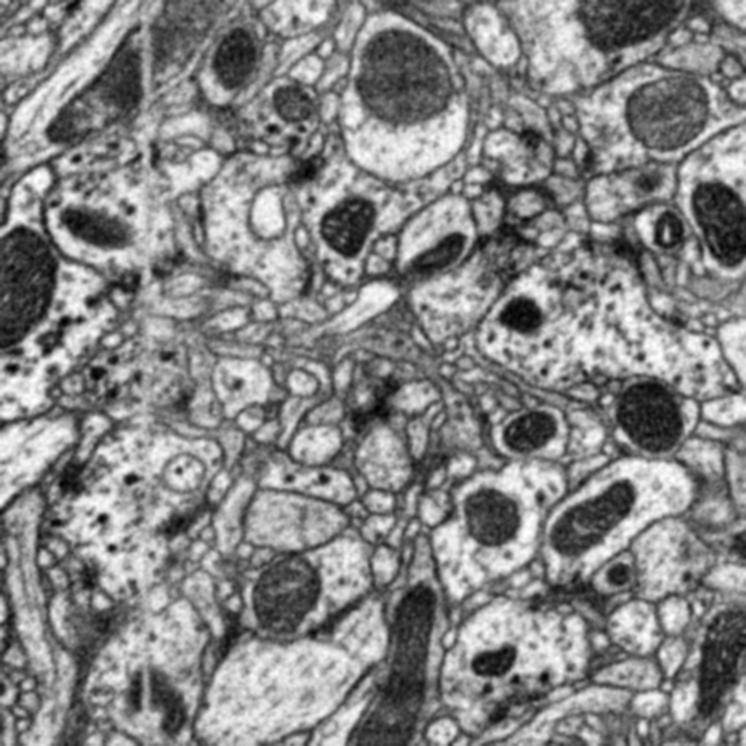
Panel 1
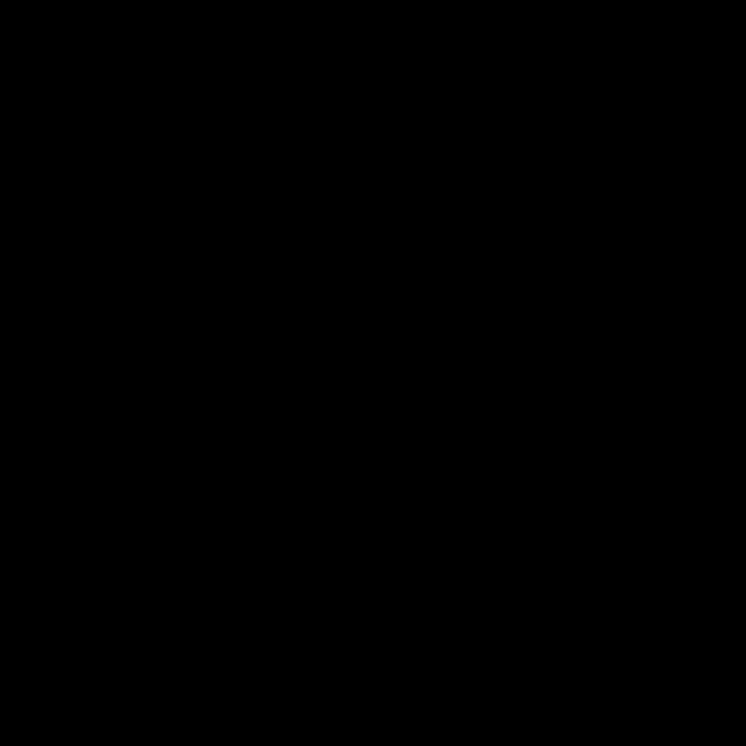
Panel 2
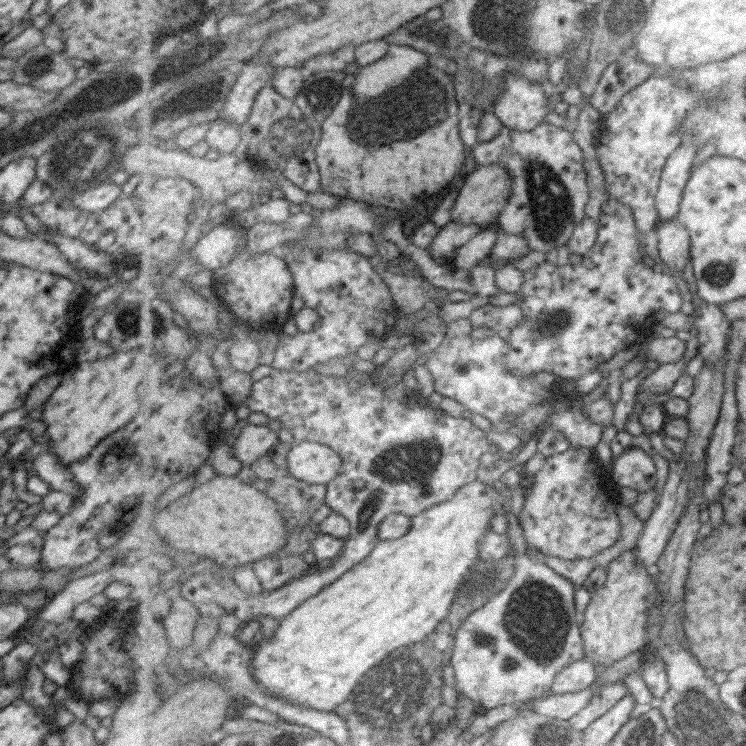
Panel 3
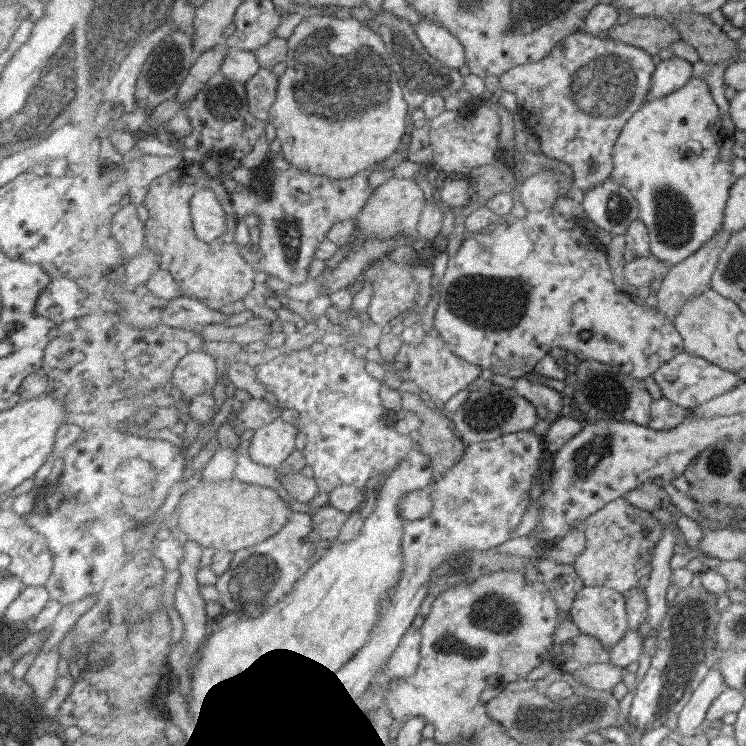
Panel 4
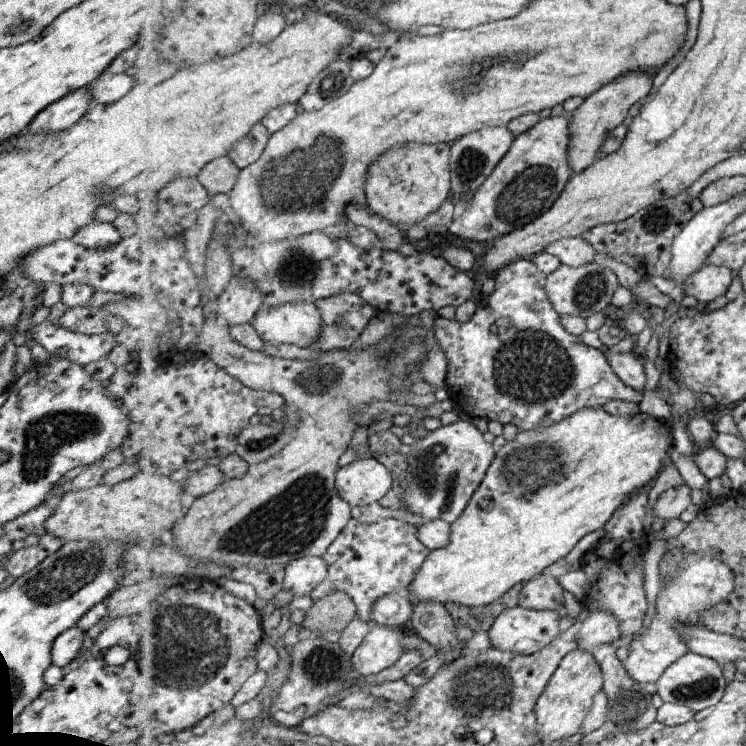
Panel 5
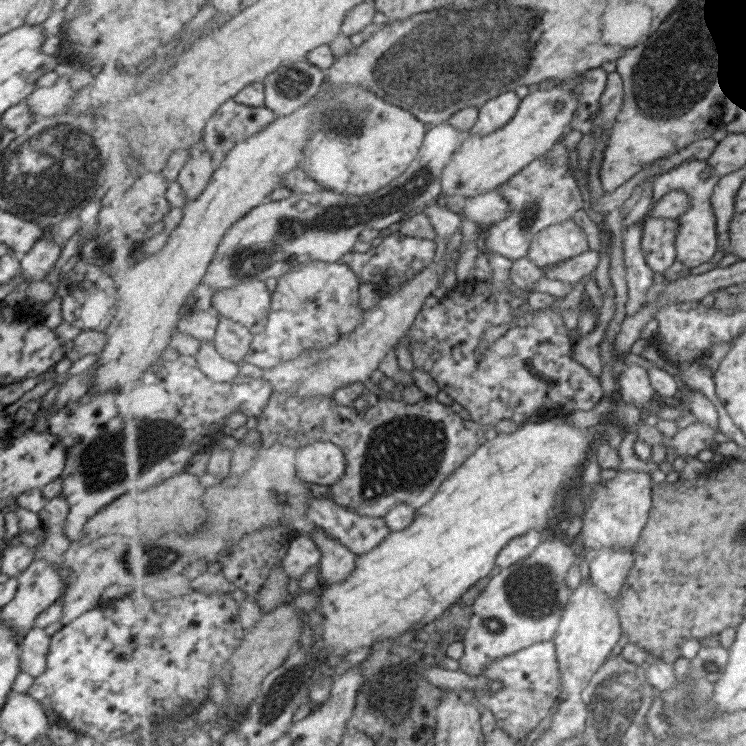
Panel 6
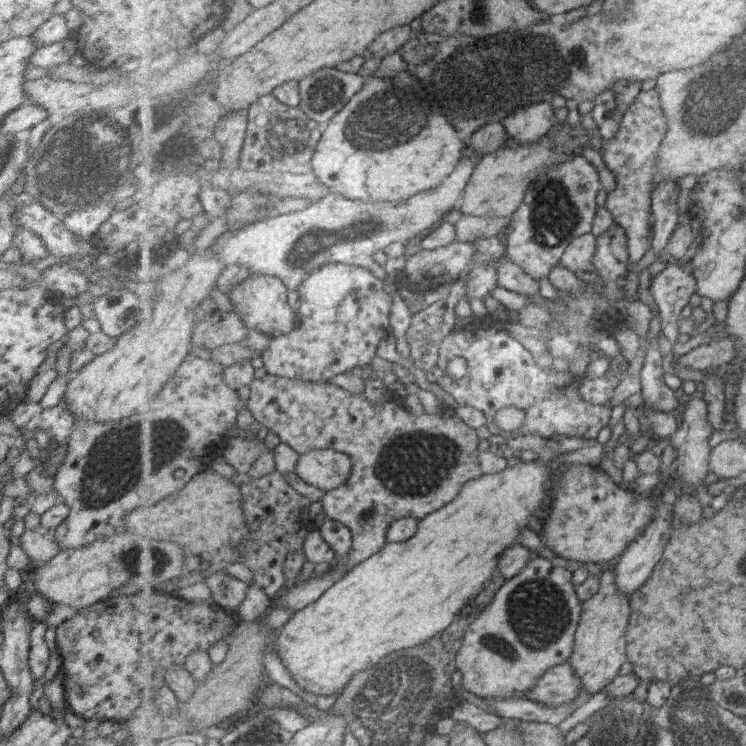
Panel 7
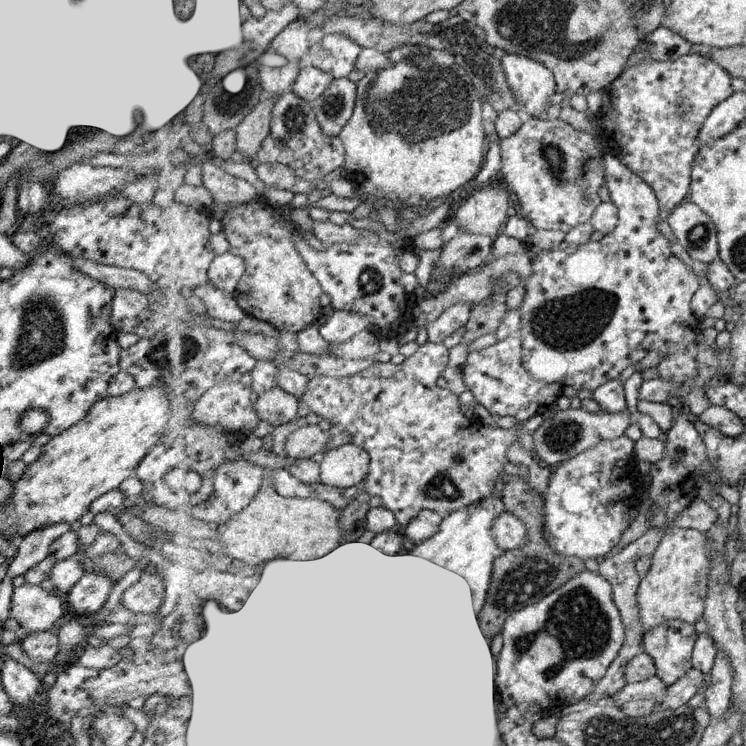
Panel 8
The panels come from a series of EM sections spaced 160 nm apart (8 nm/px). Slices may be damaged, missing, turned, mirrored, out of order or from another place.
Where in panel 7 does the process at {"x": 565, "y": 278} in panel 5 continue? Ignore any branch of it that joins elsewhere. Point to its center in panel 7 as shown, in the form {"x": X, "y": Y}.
{"x": 583, "y": 251}

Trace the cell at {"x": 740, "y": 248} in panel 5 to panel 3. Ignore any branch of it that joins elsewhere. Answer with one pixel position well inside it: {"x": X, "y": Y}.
{"x": 574, "y": 318}

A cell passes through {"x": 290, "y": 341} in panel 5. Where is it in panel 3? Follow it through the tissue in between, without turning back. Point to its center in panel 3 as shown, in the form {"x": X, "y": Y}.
{"x": 259, "y": 288}

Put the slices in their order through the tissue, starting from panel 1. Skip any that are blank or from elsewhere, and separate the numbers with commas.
1, 4, 8, 3, 7, 6, 5

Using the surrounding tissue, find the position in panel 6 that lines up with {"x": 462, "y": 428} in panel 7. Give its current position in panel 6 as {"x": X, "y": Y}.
{"x": 445, "y": 412}

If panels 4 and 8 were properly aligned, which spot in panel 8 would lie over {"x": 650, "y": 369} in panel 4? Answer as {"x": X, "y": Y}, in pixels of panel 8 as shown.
{"x": 726, "y": 388}

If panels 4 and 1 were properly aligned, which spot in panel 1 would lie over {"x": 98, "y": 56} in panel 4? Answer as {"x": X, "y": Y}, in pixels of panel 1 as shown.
{"x": 162, "y": 54}

